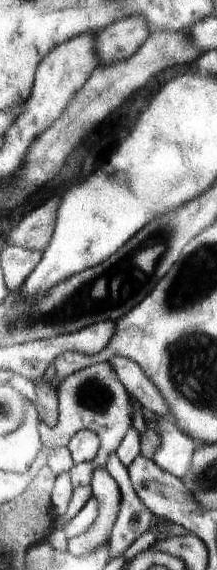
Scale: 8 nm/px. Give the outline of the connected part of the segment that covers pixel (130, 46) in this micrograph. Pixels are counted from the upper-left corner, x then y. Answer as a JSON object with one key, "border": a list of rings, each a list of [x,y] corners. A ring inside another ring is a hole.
{"border":[[[133,16],[111,24],[105,31],[97,34],[101,65],[112,66],[114,63],[130,60],[152,33],[145,16]]]}

